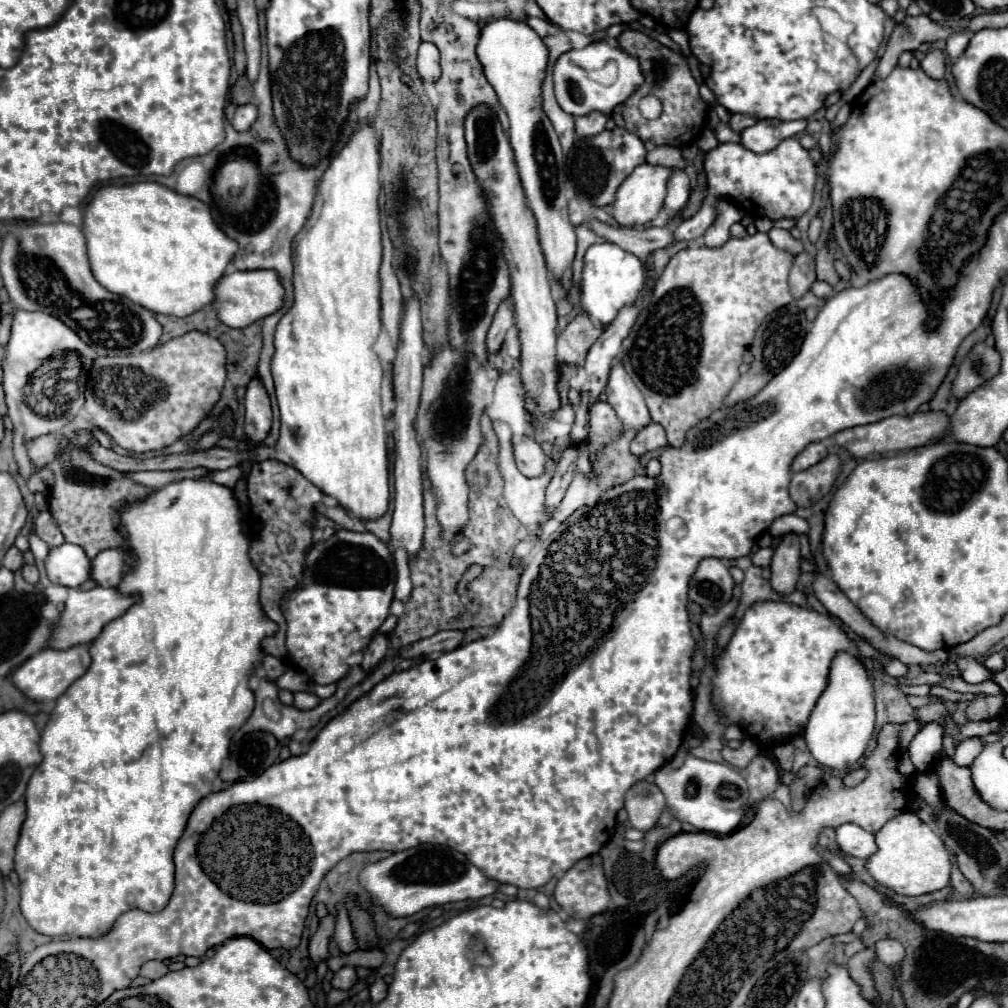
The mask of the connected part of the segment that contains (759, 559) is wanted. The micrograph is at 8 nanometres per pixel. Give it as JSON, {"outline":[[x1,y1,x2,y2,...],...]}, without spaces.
{"outline":[[759,548,753,556,751,556,751,560,753,560,753,564,755,566,769,566,771,564,771,556,773,556,773,550,771,548]]}

